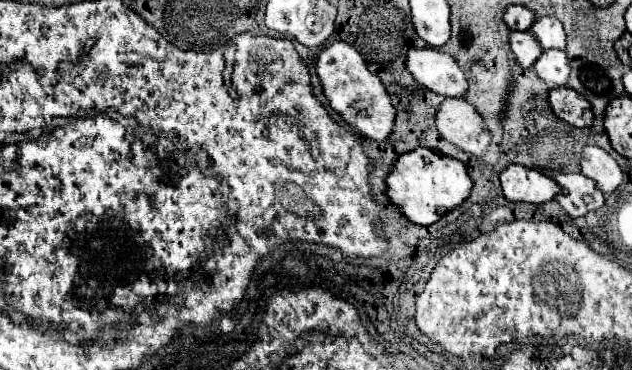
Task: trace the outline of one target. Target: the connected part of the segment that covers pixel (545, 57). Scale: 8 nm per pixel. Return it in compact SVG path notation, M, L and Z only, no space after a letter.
M549 49L543 51L541 57L533 63L535 73L549 85L567 85L569 79L569 61L567 55L563 51L557 49Z

